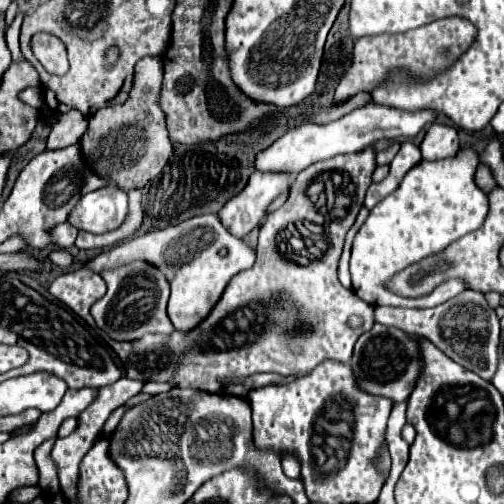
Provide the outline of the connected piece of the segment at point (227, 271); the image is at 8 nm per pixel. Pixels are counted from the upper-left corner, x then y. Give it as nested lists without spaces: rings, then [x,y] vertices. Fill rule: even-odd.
[[[204,214],[182,221],[178,225],[170,225],[166,229],[132,237],[120,243],[118,247],[112,247],[94,257],[88,263],[88,269],[100,273],[106,267],[120,267],[124,263],[130,263],[132,259],[144,259],[164,271],[172,289],[168,301],[170,321],[176,327],[176,331],[188,333],[208,317],[212,307],[220,301],[220,295],[224,293],[224,287],[230,283],[230,279],[242,269],[254,265],[256,251],[244,239],[234,237],[220,223],[217,214]],[[222,249],[228,249],[224,257],[220,255]]]

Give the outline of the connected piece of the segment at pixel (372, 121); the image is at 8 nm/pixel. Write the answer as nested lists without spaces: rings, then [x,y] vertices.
[[[372,101],[362,107],[354,109],[352,113],[340,117],[334,123],[328,125],[300,125],[284,133],[282,137],[274,141],[268,149],[260,151],[256,155],[256,169],[260,171],[288,171],[288,173],[300,173],[308,165],[324,159],[332,159],[336,155],[344,153],[356,153],[368,147],[372,141],[378,141],[382,137],[396,139],[396,137],[412,137],[416,131],[420,131],[426,123],[430,123],[434,115],[430,111],[396,111],[392,107],[374,105]]]

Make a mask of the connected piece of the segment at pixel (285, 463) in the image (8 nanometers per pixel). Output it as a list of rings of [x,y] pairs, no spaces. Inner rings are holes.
[[[292,451],[282,453],[282,469],[286,473],[286,477],[294,477],[300,479],[300,461]]]

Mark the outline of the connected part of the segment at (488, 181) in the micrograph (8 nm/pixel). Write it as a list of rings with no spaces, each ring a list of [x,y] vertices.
[[[480,163],[478,171],[476,171],[476,185],[484,191],[484,193],[490,193],[494,187],[496,187],[496,181],[494,181],[494,175],[490,171],[488,165]]]

